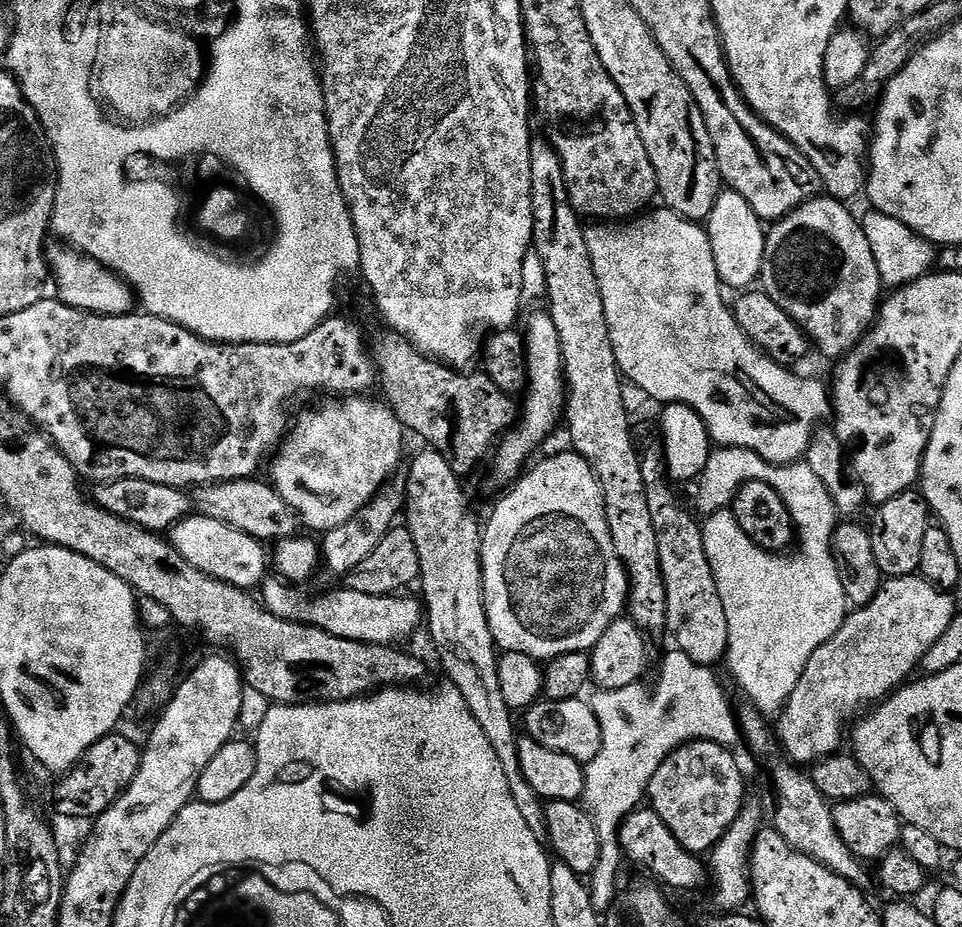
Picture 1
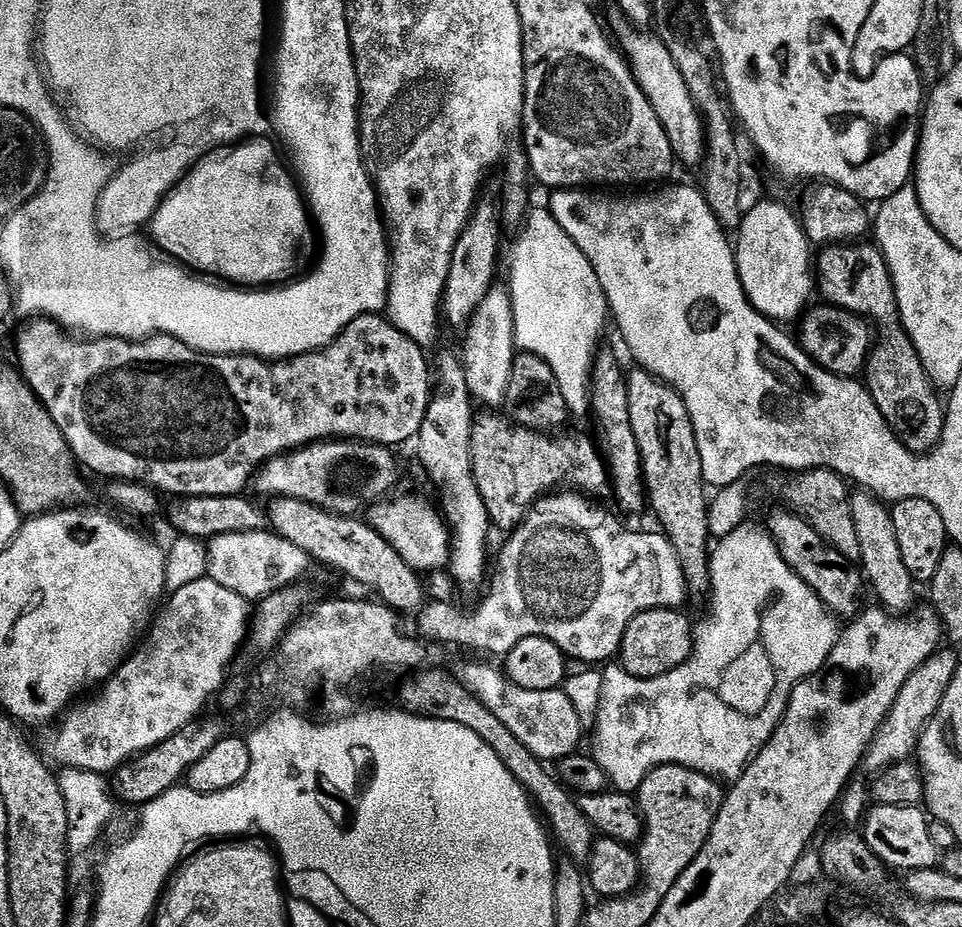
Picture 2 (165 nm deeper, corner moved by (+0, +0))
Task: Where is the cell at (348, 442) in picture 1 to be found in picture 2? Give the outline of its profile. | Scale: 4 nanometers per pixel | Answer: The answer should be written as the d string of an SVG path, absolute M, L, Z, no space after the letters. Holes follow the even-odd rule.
M400 496L397 500L390 500L383 506L371 509L370 525L373 530L417 573L429 574L445 569L451 563L451 531L446 527L444 518L436 520L437 509L416 496Z

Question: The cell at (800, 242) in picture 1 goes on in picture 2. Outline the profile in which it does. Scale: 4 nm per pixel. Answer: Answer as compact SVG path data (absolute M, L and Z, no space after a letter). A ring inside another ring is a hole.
M841 242L825 247L821 251L824 253L814 260L814 284L819 295L821 292L831 307L862 316L874 325L878 339L866 365L866 387L871 407L893 425L909 424L912 427L904 432L904 444L912 451L909 453L913 457L920 458L931 453L940 443L946 408L935 396L934 385L925 374L922 362L899 322L896 295L884 258L879 248L864 243L868 242Z

